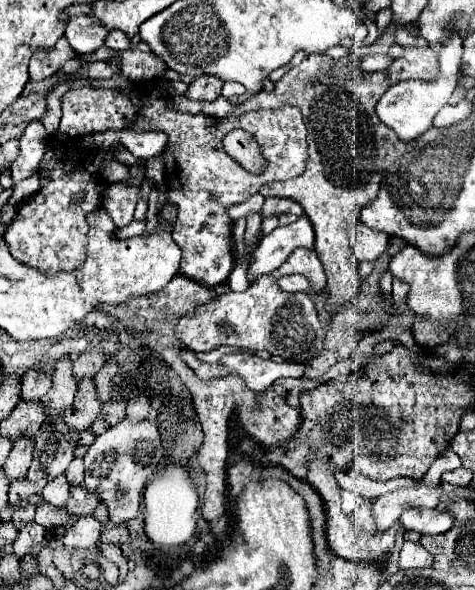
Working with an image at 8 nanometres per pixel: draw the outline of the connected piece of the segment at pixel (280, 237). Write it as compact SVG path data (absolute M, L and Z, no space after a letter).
M300 217L292 225L276 227L272 233L264 235L260 245L254 249L252 261L246 271L248 283L254 283L260 275L276 271L296 247L312 247L312 245L314 245L314 229L306 217Z

